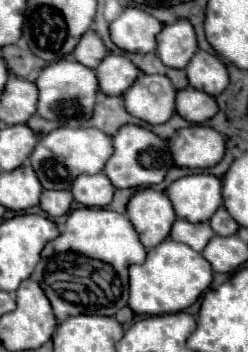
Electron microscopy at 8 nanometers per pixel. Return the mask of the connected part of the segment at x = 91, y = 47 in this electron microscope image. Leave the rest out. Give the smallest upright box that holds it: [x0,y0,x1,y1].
[74,31,108,69]

